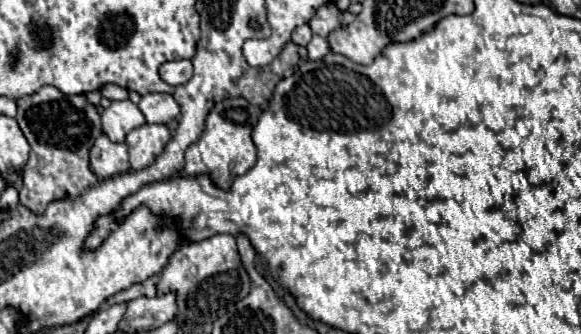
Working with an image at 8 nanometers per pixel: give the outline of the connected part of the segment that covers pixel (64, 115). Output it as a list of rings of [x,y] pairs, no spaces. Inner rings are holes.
[[[43,86],[31,96],[17,100],[17,122],[27,142],[31,144],[31,156],[23,170],[21,204],[33,212],[43,214],[55,200],[75,200],[81,192],[97,182],[89,170],[89,148],[101,134],[101,120],[97,108],[85,98],[85,94],[67,96],[55,86]]]

